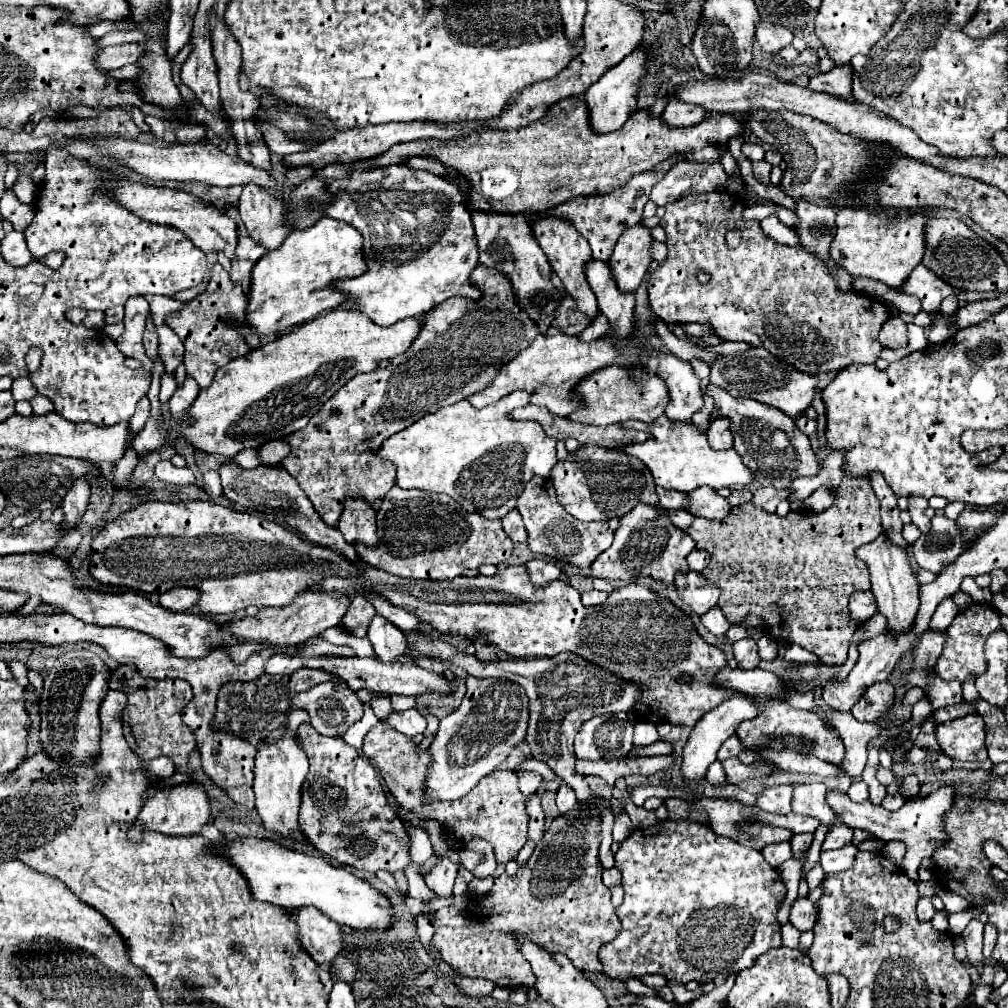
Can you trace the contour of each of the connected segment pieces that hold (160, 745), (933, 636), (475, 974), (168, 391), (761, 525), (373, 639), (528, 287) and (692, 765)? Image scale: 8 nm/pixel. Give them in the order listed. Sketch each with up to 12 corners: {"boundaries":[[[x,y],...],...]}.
{"boundaries":[[[119,666],[123,732],[143,760],[181,768],[197,746],[181,710],[183,680],[149,680]],[[925,630],[903,680],[927,692],[931,710],[963,702],[961,682],[945,682],[935,660],[947,630]],[[603,804],[469,898],[483,926],[433,944],[465,978],[533,988],[511,930],[579,970],[621,922],[601,882]],[[161,376],[161,404],[167,404],[177,386],[175,376]],[[879,500],[781,518],[747,502],[687,534],[731,624],[841,666]],[[379,614],[367,638],[381,662],[407,652],[407,636]],[[471,210],[479,262],[547,334],[561,294],[525,214]],[[735,696],[709,710],[683,748],[681,778],[705,780],[721,744],[759,714]]]}

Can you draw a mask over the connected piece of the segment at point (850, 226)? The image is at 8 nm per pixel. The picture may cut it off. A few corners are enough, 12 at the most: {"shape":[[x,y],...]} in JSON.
{"shape":[[839,208],[831,258],[897,288],[933,208]]}

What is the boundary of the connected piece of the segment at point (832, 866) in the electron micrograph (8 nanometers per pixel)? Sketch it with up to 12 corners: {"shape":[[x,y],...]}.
{"shape":[[853,842],[821,852],[825,874],[849,870],[859,852]]}

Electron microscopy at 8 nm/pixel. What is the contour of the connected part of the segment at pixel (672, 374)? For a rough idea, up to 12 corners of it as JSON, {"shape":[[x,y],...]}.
{"shape":[[659,356],[657,374],[671,394],[665,416],[691,420],[703,408],[689,362]]}

